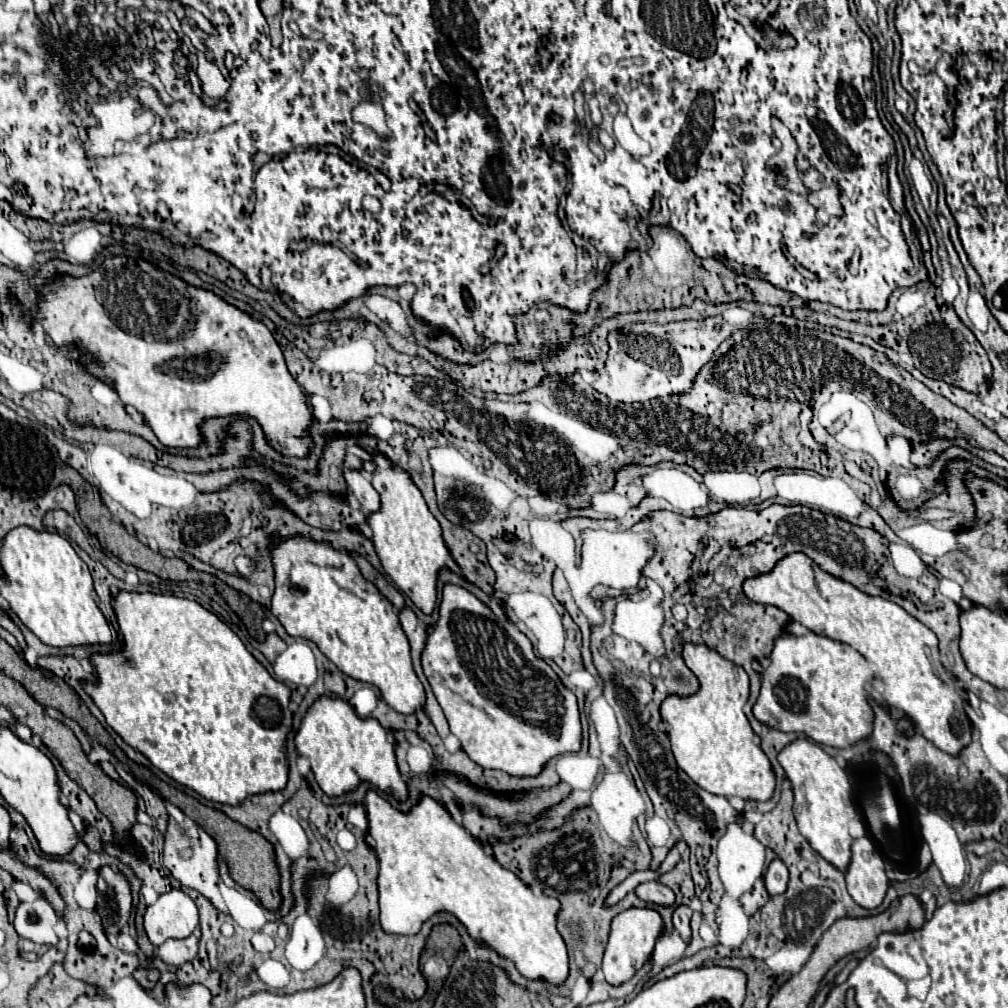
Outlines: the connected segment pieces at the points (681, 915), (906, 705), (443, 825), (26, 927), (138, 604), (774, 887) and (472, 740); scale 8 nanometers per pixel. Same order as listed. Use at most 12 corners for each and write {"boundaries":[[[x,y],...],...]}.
{"boundaries":[[[682,904],[674,908],[672,922],[684,942],[690,940],[692,908]],[[802,552],[746,578],[752,602],[848,642],[872,698],[940,750],[970,742],[930,628]],[[368,790],[380,924],[432,914],[526,978],[566,980],[556,898],[430,796]],[[40,896],[22,902],[14,928],[36,944],[58,944],[58,916]],[[118,590],[86,694],[220,804],[282,790],[290,688],[210,610]],[[774,858],[764,874],[768,894],[782,894],[788,868]],[[444,584],[422,668],[480,766],[580,748],[576,696],[510,620]]]}

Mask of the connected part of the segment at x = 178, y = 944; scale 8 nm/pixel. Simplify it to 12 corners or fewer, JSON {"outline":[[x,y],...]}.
{"outline":[[198,938],[166,940],[156,956],[172,966],[198,956]]}

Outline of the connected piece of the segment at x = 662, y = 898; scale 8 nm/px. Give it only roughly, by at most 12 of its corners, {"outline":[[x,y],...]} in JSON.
{"outline":[[656,880],[638,884],[636,892],[650,904],[670,906],[674,892]]}

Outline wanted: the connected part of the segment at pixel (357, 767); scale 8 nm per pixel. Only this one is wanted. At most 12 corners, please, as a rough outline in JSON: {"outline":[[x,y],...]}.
{"outline":[[320,696],[294,738],[320,788],[406,798],[394,746],[348,700]]}

